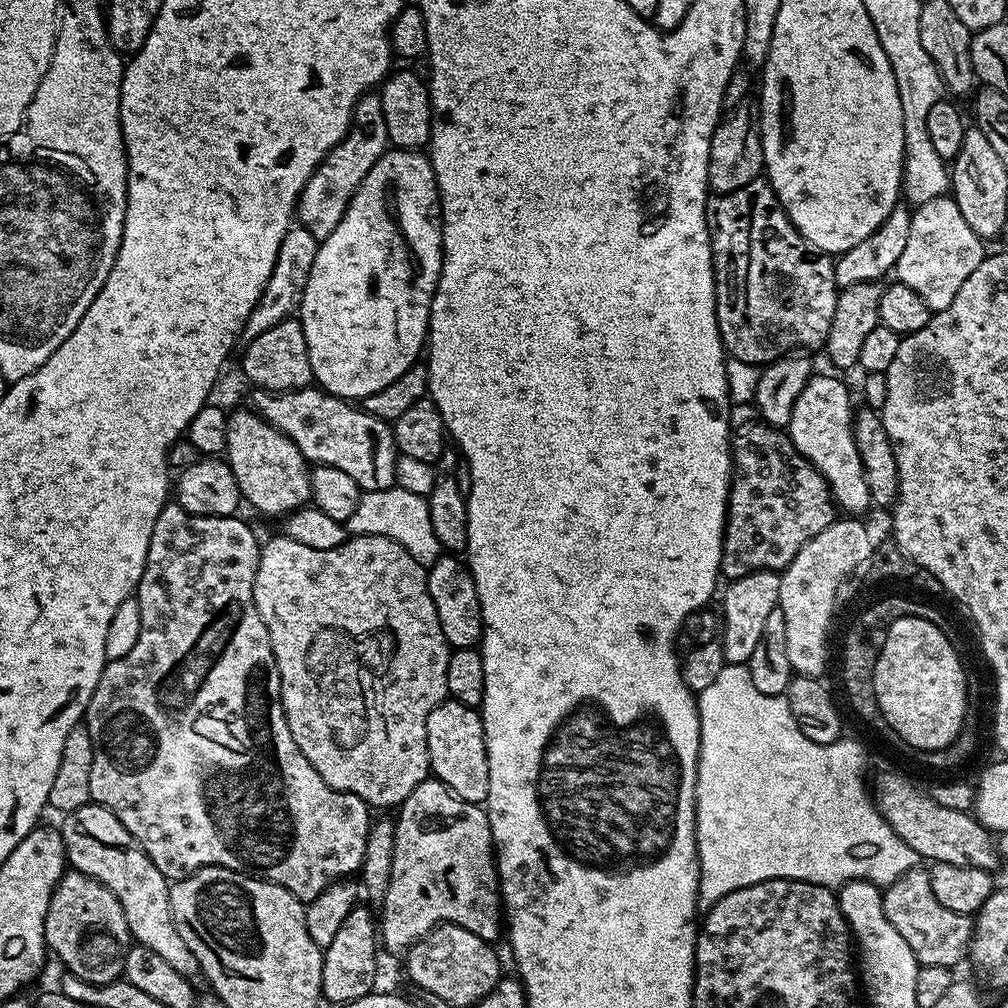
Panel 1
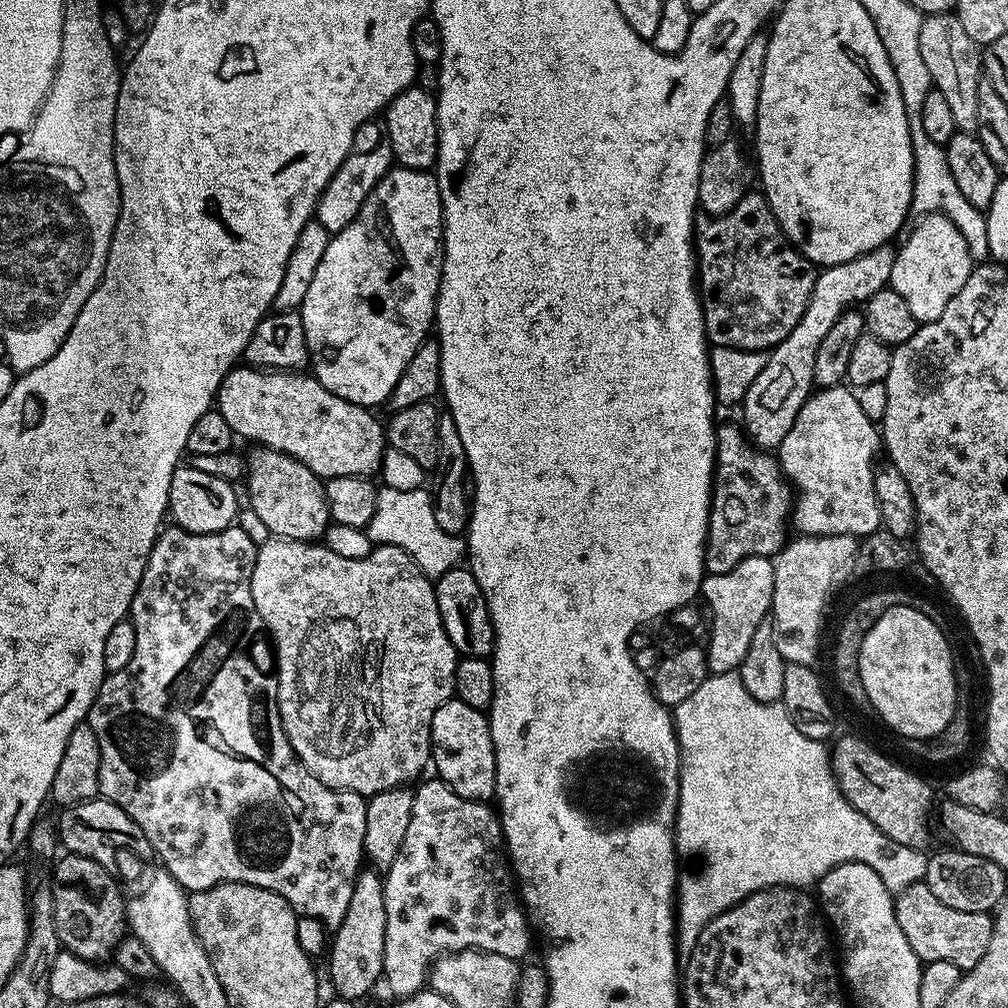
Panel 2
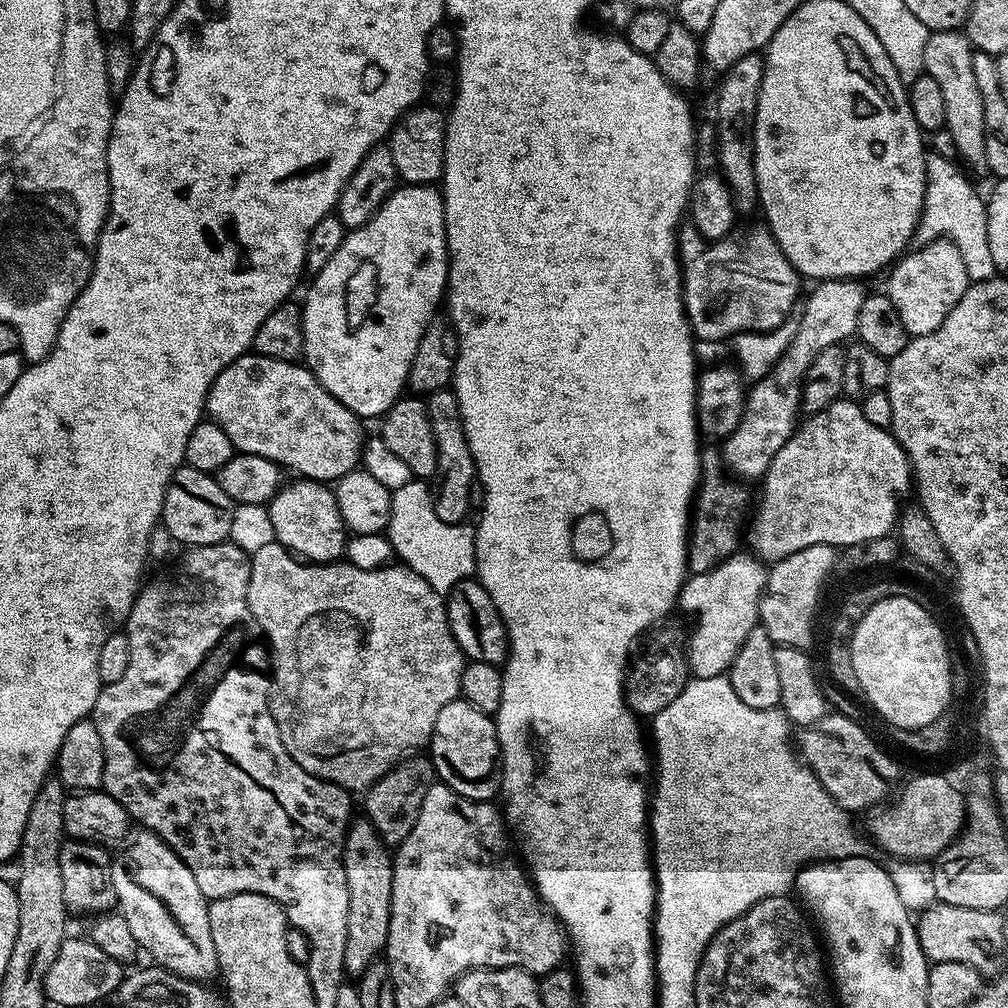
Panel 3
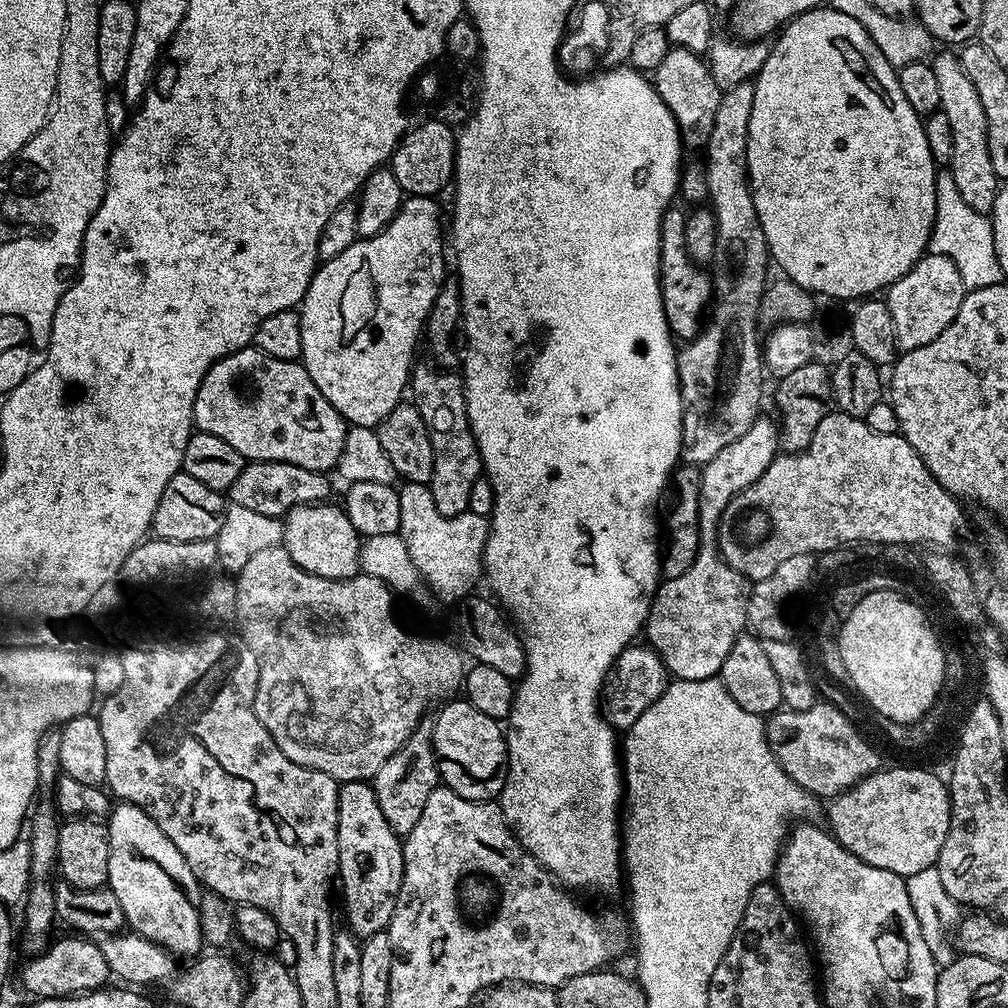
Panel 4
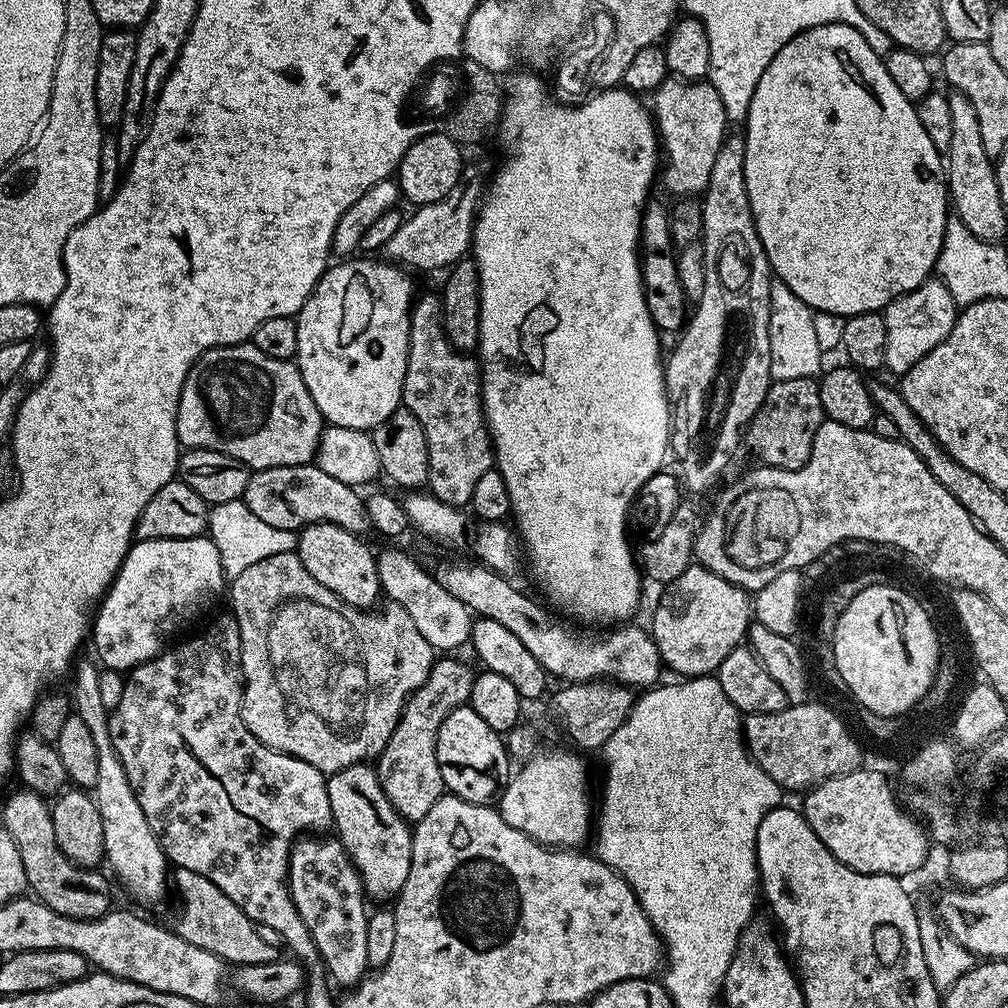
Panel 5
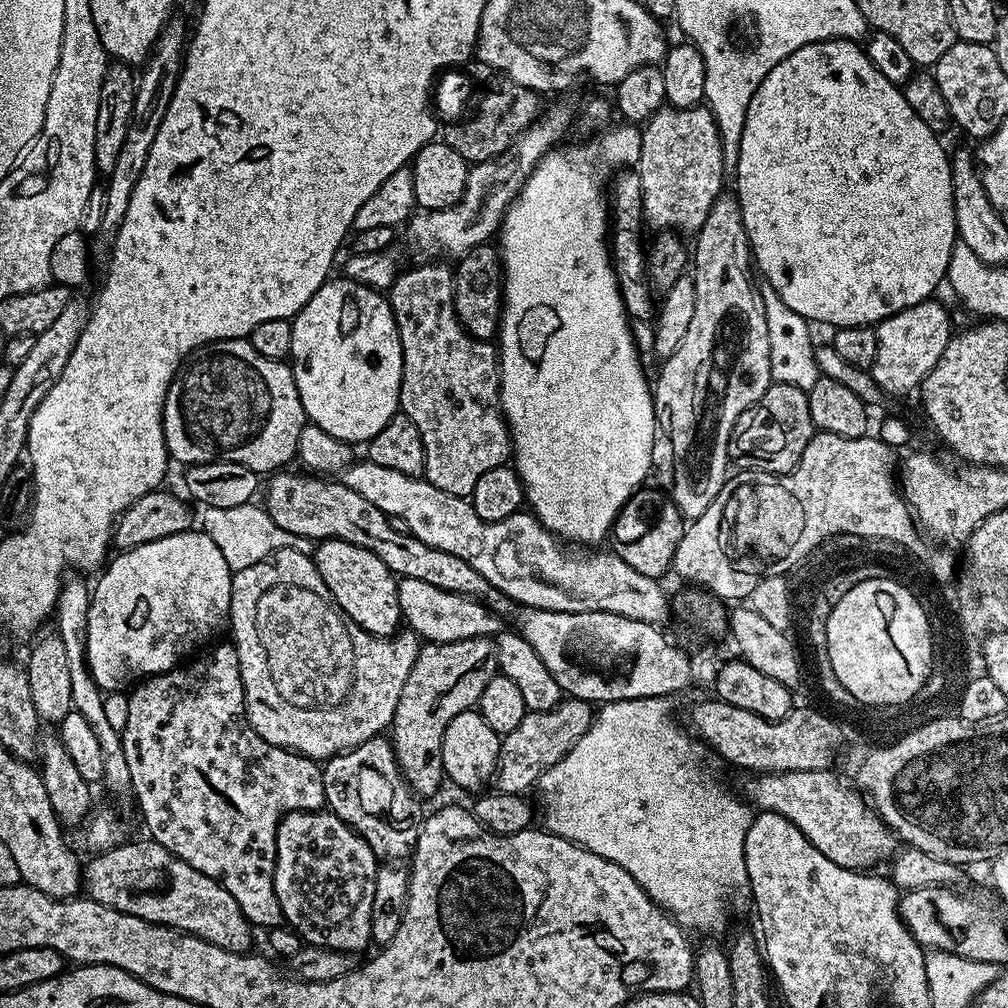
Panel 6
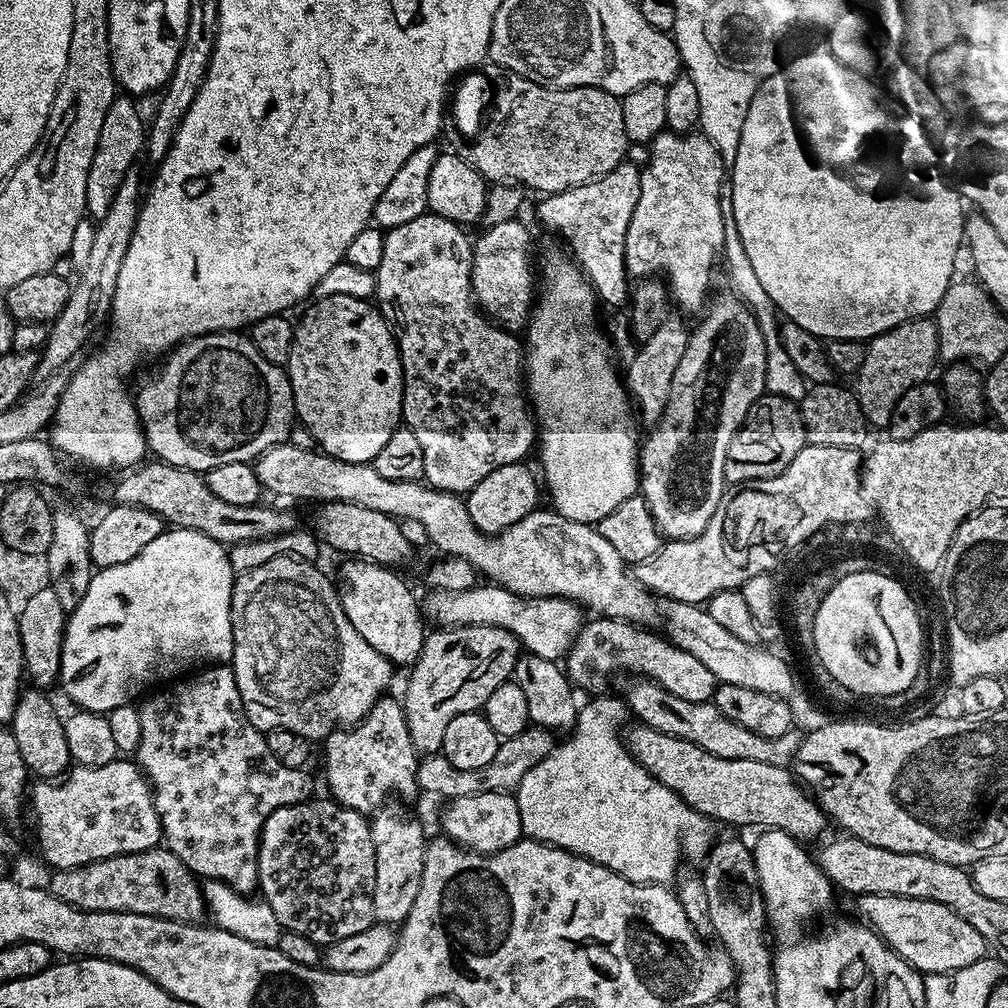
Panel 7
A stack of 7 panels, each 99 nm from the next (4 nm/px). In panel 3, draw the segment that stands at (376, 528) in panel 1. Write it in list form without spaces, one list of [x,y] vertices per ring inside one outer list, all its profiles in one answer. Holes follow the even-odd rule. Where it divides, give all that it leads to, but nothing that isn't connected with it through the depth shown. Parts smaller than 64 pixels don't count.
[[[413,478],[408,485],[393,491],[391,497],[386,535],[399,563],[426,578],[432,589],[441,594],[447,594],[458,582],[475,577],[476,529],[471,523],[442,522],[434,514],[432,489],[420,478]]]

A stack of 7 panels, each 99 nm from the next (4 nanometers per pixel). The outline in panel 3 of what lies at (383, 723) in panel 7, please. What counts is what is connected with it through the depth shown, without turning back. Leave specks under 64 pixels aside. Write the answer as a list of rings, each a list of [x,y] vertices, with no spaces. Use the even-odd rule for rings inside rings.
[[[367,818],[353,819],[344,843],[346,886],[350,890],[350,918],[346,918],[346,954],[344,970],[358,978],[385,949],[390,930],[390,902],[394,886],[393,853]]]

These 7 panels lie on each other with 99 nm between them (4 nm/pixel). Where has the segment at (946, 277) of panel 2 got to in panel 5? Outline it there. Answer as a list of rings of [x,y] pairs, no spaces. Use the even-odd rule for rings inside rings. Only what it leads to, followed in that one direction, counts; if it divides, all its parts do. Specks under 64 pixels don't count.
[[[929,278],[919,284],[914,290],[910,290],[905,296],[899,296],[894,302],[890,302],[882,315],[886,322],[886,358],[884,368],[887,371],[903,374],[918,362],[918,358],[926,358],[938,342],[950,334],[958,315],[958,305],[954,298],[950,298],[950,290],[938,278]]]

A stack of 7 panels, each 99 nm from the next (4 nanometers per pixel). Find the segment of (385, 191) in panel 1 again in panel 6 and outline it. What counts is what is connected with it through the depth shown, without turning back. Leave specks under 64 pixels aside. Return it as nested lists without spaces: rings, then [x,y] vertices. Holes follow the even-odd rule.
[[[329,278],[292,320],[292,377],[302,398],[305,417],[326,433],[353,446],[372,440],[400,406],[402,342],[389,297],[358,281]]]

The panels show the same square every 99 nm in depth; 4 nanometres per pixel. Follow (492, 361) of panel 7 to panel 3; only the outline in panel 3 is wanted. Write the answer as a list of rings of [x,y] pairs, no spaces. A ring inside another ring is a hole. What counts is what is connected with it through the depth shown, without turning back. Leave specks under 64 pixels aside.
[[[441,390],[427,393],[426,403],[430,426],[434,430],[438,462],[436,475],[431,477],[432,505],[434,514],[442,518],[442,522],[462,524],[469,519],[468,512],[472,508],[470,502],[470,484],[478,479],[474,454],[470,454],[468,439],[464,437],[464,423],[460,417],[460,403],[455,391]]]

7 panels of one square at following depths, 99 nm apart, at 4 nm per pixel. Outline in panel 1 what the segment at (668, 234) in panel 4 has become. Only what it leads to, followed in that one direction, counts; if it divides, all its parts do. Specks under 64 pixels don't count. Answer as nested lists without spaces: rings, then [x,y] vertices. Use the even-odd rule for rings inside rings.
[[[761,178],[754,182],[746,182],[746,186],[742,186],[742,190],[709,195],[708,230],[712,234],[712,250],[716,270],[716,317],[718,318],[720,341],[724,343],[725,353],[731,358],[740,359],[742,362],[767,366],[784,356],[795,353],[797,350],[808,350],[804,348],[823,349],[830,334],[830,322],[834,322],[834,310],[836,309],[836,297],[838,295],[836,266],[829,253],[819,252],[817,248],[812,247],[810,242],[806,242],[806,238],[802,238],[802,234],[798,234],[798,230],[782,210],[771,183],[767,179]]]

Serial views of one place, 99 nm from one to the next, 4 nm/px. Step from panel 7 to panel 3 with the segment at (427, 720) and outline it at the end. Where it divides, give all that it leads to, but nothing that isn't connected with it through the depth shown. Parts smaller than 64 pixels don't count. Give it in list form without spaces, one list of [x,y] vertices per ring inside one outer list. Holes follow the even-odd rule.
[[[412,754],[396,764],[382,778],[378,778],[363,793],[366,818],[378,830],[378,834],[389,846],[399,846],[406,842],[414,822],[418,822],[418,810],[426,799],[426,790],[434,783],[432,761],[427,755]]]

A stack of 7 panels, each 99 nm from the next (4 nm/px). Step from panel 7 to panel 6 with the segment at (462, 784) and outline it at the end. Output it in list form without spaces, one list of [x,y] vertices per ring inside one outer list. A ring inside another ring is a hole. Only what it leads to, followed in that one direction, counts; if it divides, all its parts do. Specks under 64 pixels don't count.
[[[561,699],[556,708],[549,712],[527,712],[518,722],[515,730],[510,730],[500,741],[500,757],[496,763],[494,784],[499,791],[515,796],[527,793],[527,788],[535,789],[542,773],[550,770],[586,734],[592,725],[594,708],[587,700]]]

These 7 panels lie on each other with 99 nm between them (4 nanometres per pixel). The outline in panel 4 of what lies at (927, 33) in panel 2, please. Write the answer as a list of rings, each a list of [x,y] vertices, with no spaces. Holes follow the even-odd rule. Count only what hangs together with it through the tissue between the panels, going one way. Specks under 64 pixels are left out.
[[[944,50],[937,60],[931,61],[931,65],[942,97],[940,111],[950,118],[951,137],[954,138],[954,158],[950,165],[954,183],[958,185],[966,206],[974,206],[974,210],[985,214],[991,213],[1002,181],[994,174],[994,165],[990,163],[986,110],[982,110],[978,90],[974,90],[974,82],[966,78],[966,70],[962,70],[959,55],[955,51]]]

